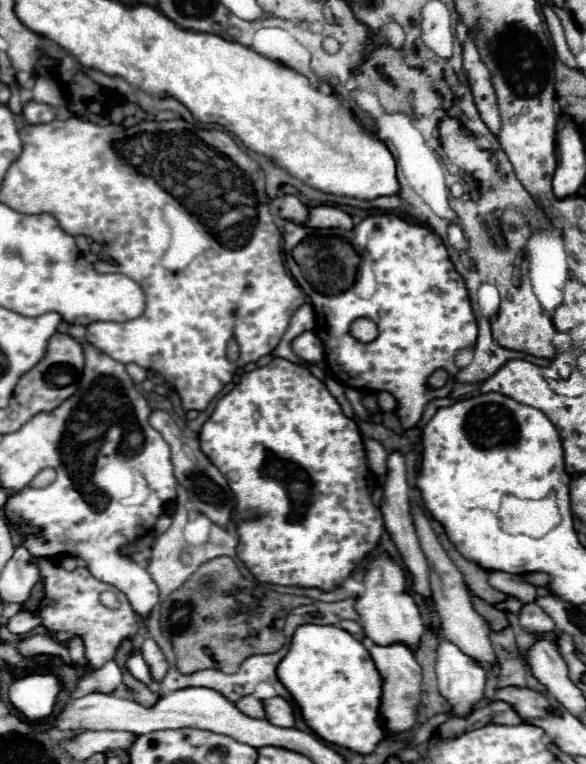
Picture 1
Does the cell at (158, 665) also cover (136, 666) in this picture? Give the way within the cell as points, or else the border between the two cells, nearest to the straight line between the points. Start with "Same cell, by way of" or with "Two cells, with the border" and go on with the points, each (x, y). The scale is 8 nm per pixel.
Two cells, with the border (139, 652), (142, 654), (143, 660), (147, 663), (147, 666), (149, 667), (151, 678), (155, 682), (159, 683)

